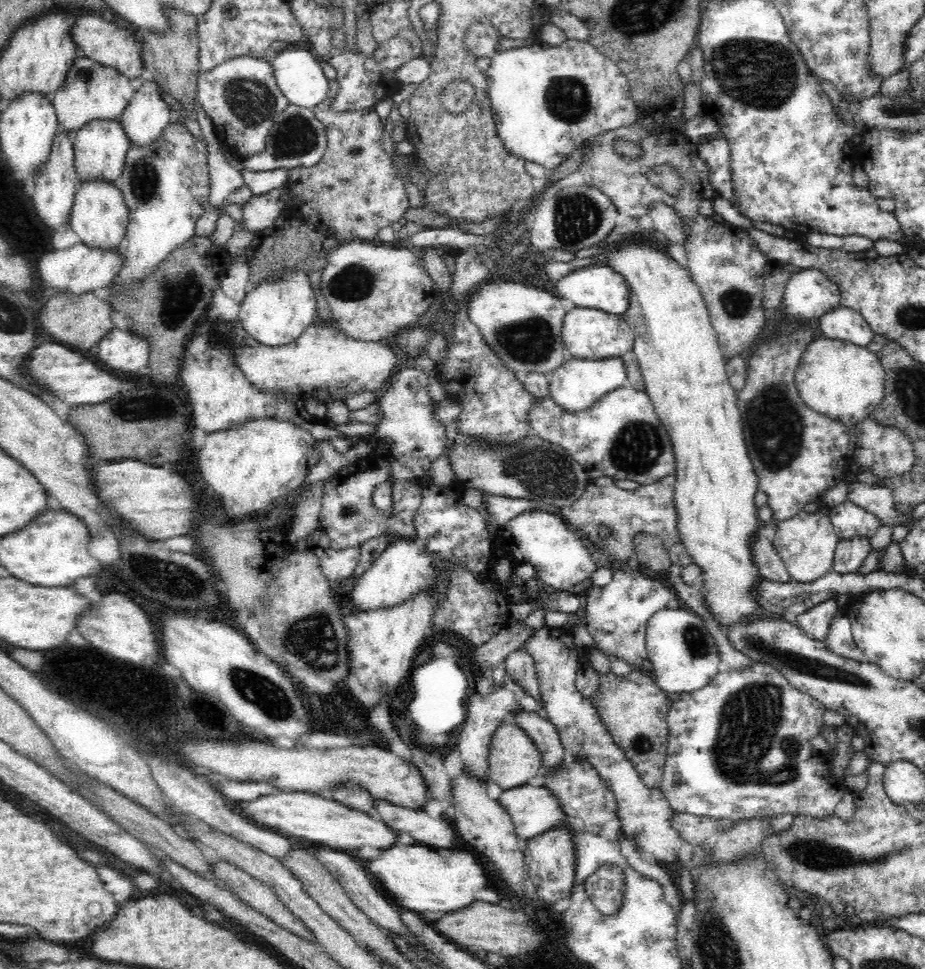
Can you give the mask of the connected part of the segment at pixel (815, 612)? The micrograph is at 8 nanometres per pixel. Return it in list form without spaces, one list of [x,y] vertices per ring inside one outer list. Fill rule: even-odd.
[[[826,599],[807,610],[804,614],[796,617],[795,623],[817,641],[823,641],[828,634],[834,615],[839,612],[836,599]]]

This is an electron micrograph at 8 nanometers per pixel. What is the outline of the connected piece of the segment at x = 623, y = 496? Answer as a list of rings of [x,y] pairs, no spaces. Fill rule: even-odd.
[[[606,475],[592,479],[575,503],[560,509],[561,516],[578,530],[586,532],[596,546],[606,546],[600,550],[614,560],[628,560],[632,556],[632,538],[646,532],[656,535],[663,542],[672,564],[682,569],[693,567],[690,555],[686,553],[678,536],[678,521],[675,520],[674,510],[675,475],[665,476],[650,485],[638,486],[636,490],[622,490],[616,486],[616,480]],[[602,524],[611,528],[611,535],[607,539],[602,539],[596,531]]]

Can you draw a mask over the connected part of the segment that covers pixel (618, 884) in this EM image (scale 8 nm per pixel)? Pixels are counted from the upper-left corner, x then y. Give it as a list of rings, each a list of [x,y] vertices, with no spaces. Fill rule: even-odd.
[[[604,865],[585,878],[585,891],[602,914],[616,914],[625,897],[625,873],[616,865]]]

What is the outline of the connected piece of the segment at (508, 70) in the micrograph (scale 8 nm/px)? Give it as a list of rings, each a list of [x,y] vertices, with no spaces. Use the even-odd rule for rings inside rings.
[[[489,18],[478,19],[466,28],[462,44],[466,48],[466,54],[470,56],[490,58],[489,68],[485,71],[490,104],[494,105],[498,136],[510,154],[517,155],[525,162],[536,162],[549,172],[558,168],[574,149],[582,146],[592,136],[637,122],[636,102],[631,97],[626,75],[622,74],[613,59],[606,58],[605,54],[587,40],[566,39],[558,46],[538,46],[534,42],[518,50],[496,52],[496,42],[500,40],[498,31],[500,30],[489,22]]]

